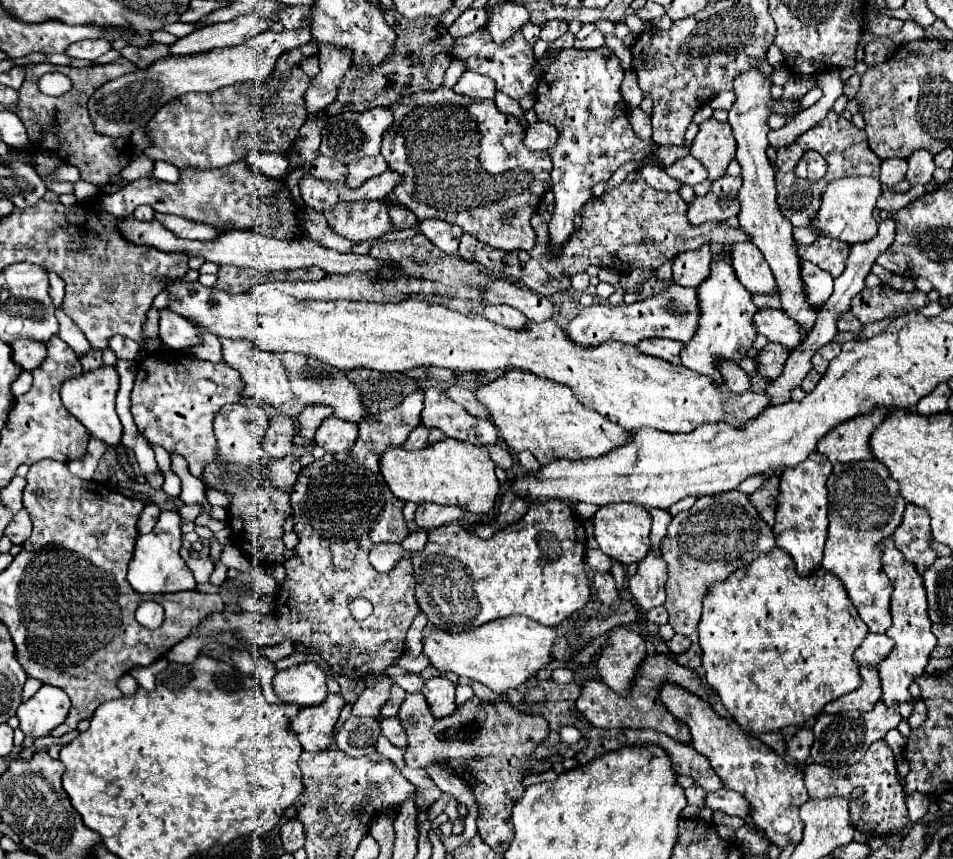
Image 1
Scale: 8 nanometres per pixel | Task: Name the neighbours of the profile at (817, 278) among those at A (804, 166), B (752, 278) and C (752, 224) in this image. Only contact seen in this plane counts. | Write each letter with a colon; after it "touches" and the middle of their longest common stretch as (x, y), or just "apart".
A: apart
B: apart
C: touches (805, 288)

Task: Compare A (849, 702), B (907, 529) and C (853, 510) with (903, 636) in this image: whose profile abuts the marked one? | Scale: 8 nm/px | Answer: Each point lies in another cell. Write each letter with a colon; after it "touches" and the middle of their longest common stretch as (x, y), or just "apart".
A: touches (880, 682)
B: touches (905, 556)
C: touches (890, 582)

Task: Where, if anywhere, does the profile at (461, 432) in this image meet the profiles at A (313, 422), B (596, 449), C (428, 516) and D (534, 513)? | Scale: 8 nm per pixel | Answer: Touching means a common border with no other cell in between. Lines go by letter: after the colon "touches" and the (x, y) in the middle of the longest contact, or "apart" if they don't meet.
A: apart
B: touches (493, 425)
C: apart
D: apart

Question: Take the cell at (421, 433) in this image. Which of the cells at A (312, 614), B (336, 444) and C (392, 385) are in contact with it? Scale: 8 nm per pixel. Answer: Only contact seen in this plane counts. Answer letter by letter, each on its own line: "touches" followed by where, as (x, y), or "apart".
A: touches (410, 433)
B: apart
C: apart

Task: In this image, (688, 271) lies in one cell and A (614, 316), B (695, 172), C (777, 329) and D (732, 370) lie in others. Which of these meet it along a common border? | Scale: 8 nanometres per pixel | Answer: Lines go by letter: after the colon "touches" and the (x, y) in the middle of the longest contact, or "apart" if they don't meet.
A: touches (685, 286)
B: apart
C: apart
D: apart

